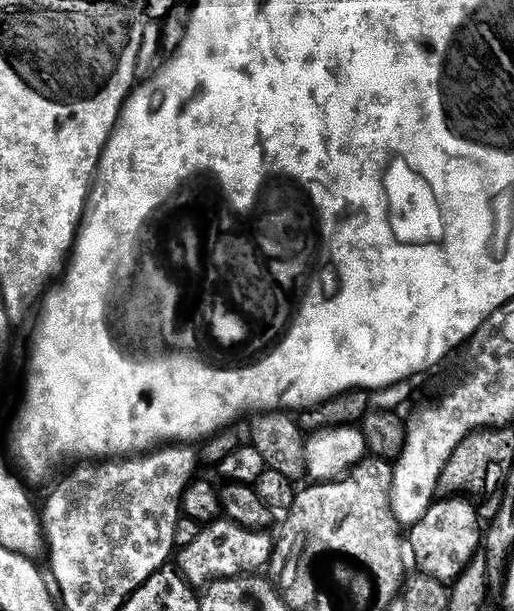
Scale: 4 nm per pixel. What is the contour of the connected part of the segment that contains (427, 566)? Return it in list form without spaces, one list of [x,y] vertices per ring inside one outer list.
[[[441,497],[438,498],[423,513],[423,521],[419,521],[408,532],[407,543],[411,548],[411,555],[417,558],[420,574],[430,575],[447,585],[452,584],[454,579],[458,579],[463,573],[463,569],[475,557],[477,551],[483,547],[483,523],[477,516],[477,511],[468,503],[470,500],[465,497]]]

